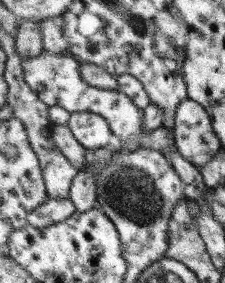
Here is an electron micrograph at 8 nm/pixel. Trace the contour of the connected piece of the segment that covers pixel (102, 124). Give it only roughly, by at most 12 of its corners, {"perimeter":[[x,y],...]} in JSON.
{"perimeter":[[72,113],[68,126],[89,151],[114,143],[109,122]]}

